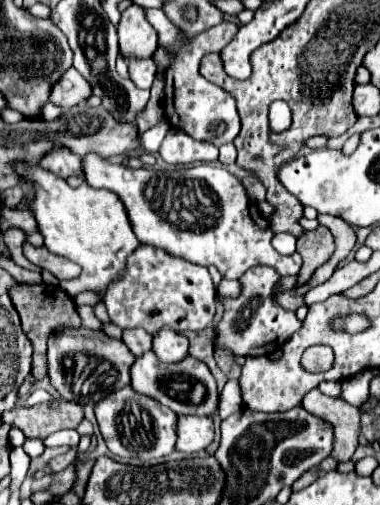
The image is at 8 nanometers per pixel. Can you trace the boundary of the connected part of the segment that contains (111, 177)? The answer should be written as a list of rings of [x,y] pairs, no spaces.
[[[87,155],[83,159],[83,171],[91,187],[109,189],[121,197],[141,243],[203,267],[213,265],[223,279],[241,279],[245,271],[257,265],[269,265],[281,277],[297,275],[301,269],[299,253],[289,257],[275,253],[269,223],[247,197],[241,181],[223,167],[195,165],[177,171],[131,169],[113,165],[97,155]]]

